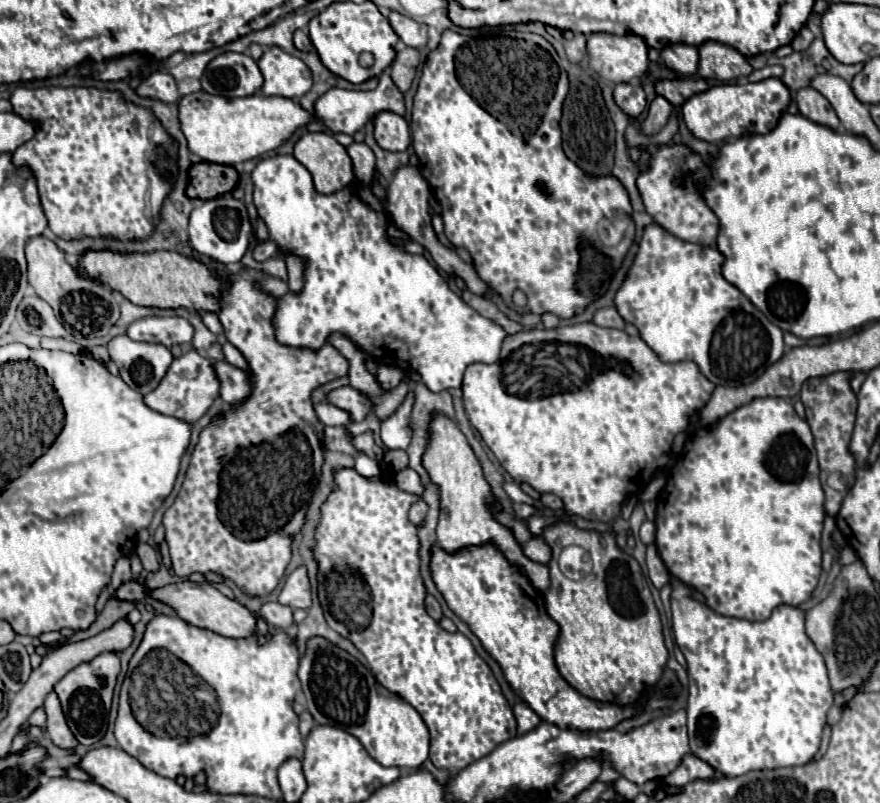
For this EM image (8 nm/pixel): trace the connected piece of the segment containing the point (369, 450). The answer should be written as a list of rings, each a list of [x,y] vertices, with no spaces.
[[[368,431],[357,437],[349,437],[353,446],[359,450],[365,452],[369,457],[378,461],[383,460],[384,452],[377,446],[373,439],[373,433]]]

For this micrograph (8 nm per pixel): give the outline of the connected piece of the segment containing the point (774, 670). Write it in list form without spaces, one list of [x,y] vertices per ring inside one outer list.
[[[671,575],[669,583],[673,589],[673,635],[685,655],[689,675],[687,735],[691,753],[727,777],[737,777],[755,769],[809,763],[819,751],[827,711],[833,705],[833,691],[825,661],[805,633],[805,611],[793,605],[779,605],[773,609],[771,617],[763,621],[727,617],[693,599],[691,587],[677,581],[677,577]]]

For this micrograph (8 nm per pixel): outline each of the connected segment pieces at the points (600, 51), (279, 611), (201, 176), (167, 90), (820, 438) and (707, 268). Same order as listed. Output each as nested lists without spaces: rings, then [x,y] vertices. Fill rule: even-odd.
[[[591,33],[587,37],[589,69],[599,77],[625,83],[647,71],[647,45],[637,35]]]
[[[267,601],[267,603],[261,605],[259,613],[265,617],[267,623],[271,623],[277,629],[287,629],[291,625],[291,621],[293,621],[293,611],[289,607],[285,607],[285,605],[281,605],[281,603]]]
[[[195,163],[189,171],[189,187],[187,195],[197,199],[213,199],[219,195],[227,195],[239,183],[239,173],[233,165],[217,165],[217,163]]]
[[[167,71],[151,73],[145,81],[141,81],[141,85],[137,87],[137,93],[141,97],[161,99],[165,103],[173,103],[173,101],[179,99],[179,91],[177,91],[175,77],[171,73],[167,73]]]
[[[829,373],[825,377],[811,377],[801,387],[801,401],[815,437],[821,471],[855,471],[855,461],[849,453],[849,441],[857,415],[857,395],[851,389],[851,377],[853,373]],[[833,455],[837,457],[833,459]]]
[[[659,225],[645,227],[639,243],[639,253],[621,289],[615,295],[615,307],[627,323],[635,323],[641,329],[645,343],[667,363],[683,359],[695,361],[701,373],[723,387],[739,387],[755,381],[761,373],[781,359],[783,355],[783,331],[773,325],[735,285],[725,281],[721,273],[725,257],[715,247],[695,245],[673,237]]]

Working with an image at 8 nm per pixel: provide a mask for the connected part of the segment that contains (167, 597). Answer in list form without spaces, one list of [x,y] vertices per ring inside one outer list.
[[[129,581],[115,591],[115,597],[125,599],[125,601],[143,601],[145,595],[149,595],[151,599],[157,599],[157,601],[169,605],[171,609],[175,609],[175,613],[183,621],[197,625],[197,627],[211,629],[211,631],[225,635],[225,637],[249,637],[255,631],[255,617],[251,615],[251,611],[237,601],[231,601],[229,597],[225,597],[219,589],[215,589],[209,583],[179,581],[179,583],[159,587],[159,589],[147,589],[141,581]]]

